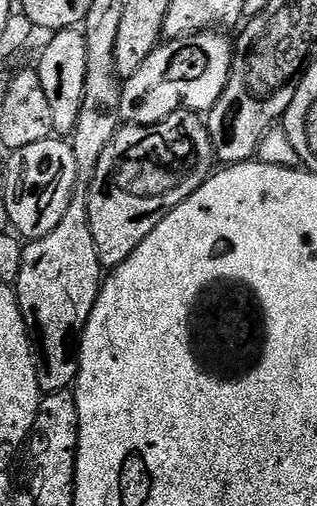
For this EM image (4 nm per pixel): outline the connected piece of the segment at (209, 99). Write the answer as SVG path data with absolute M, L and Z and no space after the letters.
M222 31L193 33L190 37L175 37L163 40L144 63L140 63L140 71L136 75L125 78L120 99L120 115L123 122L135 125L155 125L165 117L171 117L179 109L191 111L209 111L220 99L224 87L230 78L230 68L234 62L234 47L231 38L225 37Z

